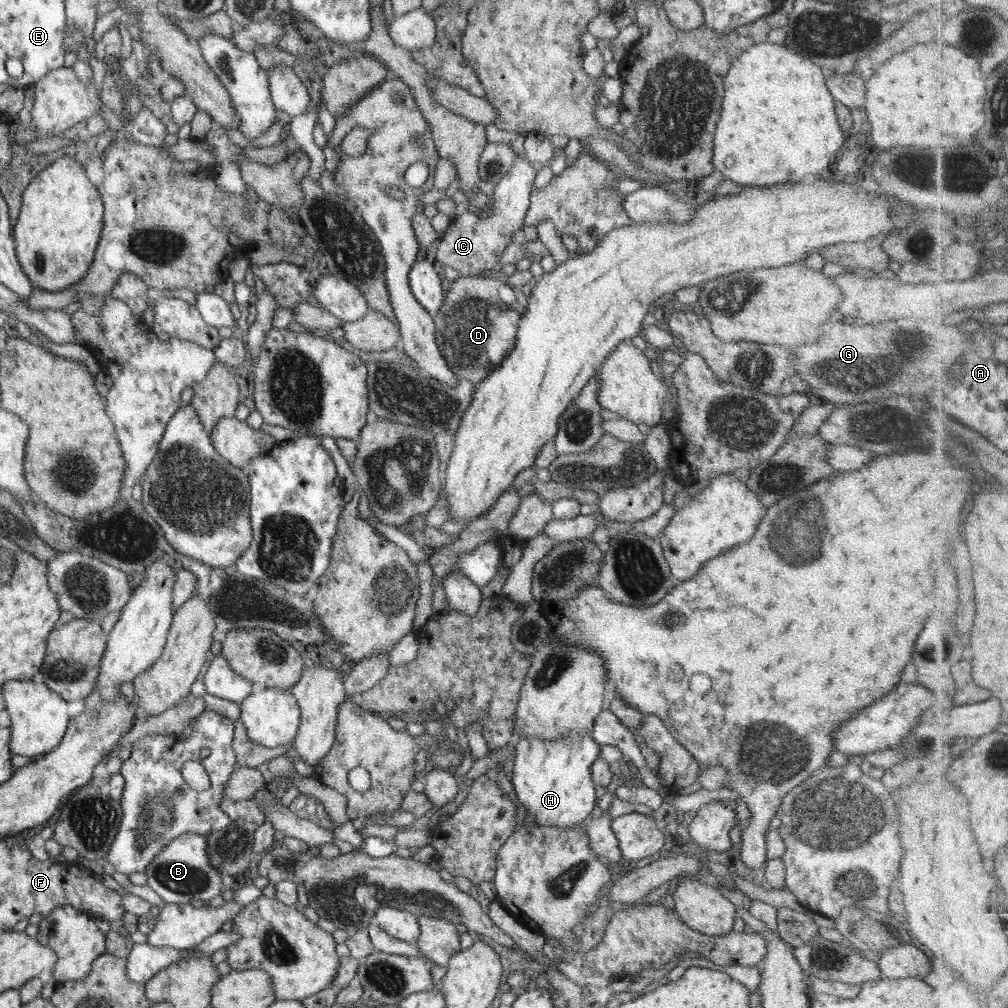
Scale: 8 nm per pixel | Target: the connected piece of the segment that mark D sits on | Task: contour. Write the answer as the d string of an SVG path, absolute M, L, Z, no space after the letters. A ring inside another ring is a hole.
M478 275L460 276L449 282L447 297L433 321L439 351L456 378L479 383L508 358L527 305L521 289L504 280Z

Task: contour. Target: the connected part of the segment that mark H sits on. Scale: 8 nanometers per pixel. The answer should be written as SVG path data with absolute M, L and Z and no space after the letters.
M568 734L556 742L528 736L520 738L511 778L520 804L536 824L567 829L586 820L596 804L591 766L598 760L599 753L599 745L589 734Z

